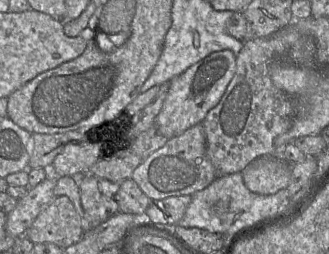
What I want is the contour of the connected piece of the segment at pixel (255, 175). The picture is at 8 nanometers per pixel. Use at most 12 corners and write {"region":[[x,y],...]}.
{"region":[[260,157],[241,173],[251,192],[271,195],[289,185],[291,165]]}

